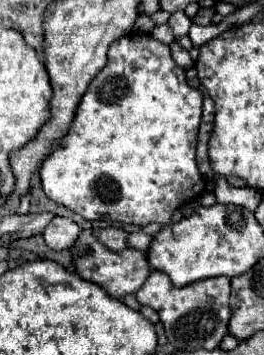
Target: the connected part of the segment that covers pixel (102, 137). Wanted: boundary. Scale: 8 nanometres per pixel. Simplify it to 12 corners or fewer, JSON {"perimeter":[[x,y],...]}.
{"perimeter":[[124,35],[40,167],[84,219],[170,225],[204,189],[202,93]]}

